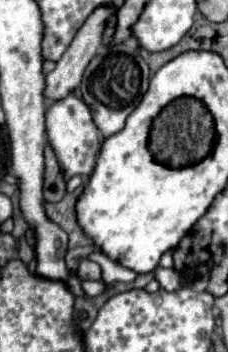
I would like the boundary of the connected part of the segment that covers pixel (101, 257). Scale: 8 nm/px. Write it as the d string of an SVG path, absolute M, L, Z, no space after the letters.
M95 250L95 252L91 252L87 258L93 260L93 262L97 262L97 264L101 266L101 270L103 270L103 282L107 282L107 284L111 284L111 282L115 282L115 280L131 282L131 280L135 280L135 276L137 276L133 270L115 264L115 262L113 262L111 258L107 258L103 252L97 252L97 250Z

